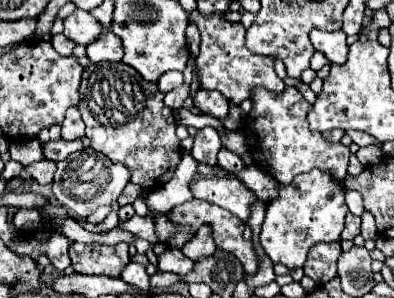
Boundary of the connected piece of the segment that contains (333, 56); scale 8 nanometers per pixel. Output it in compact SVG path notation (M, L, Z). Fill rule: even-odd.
M311 30L309 34L311 44L315 50L323 52L329 64L343 64L347 62L347 42L345 32L323 32L323 30Z

